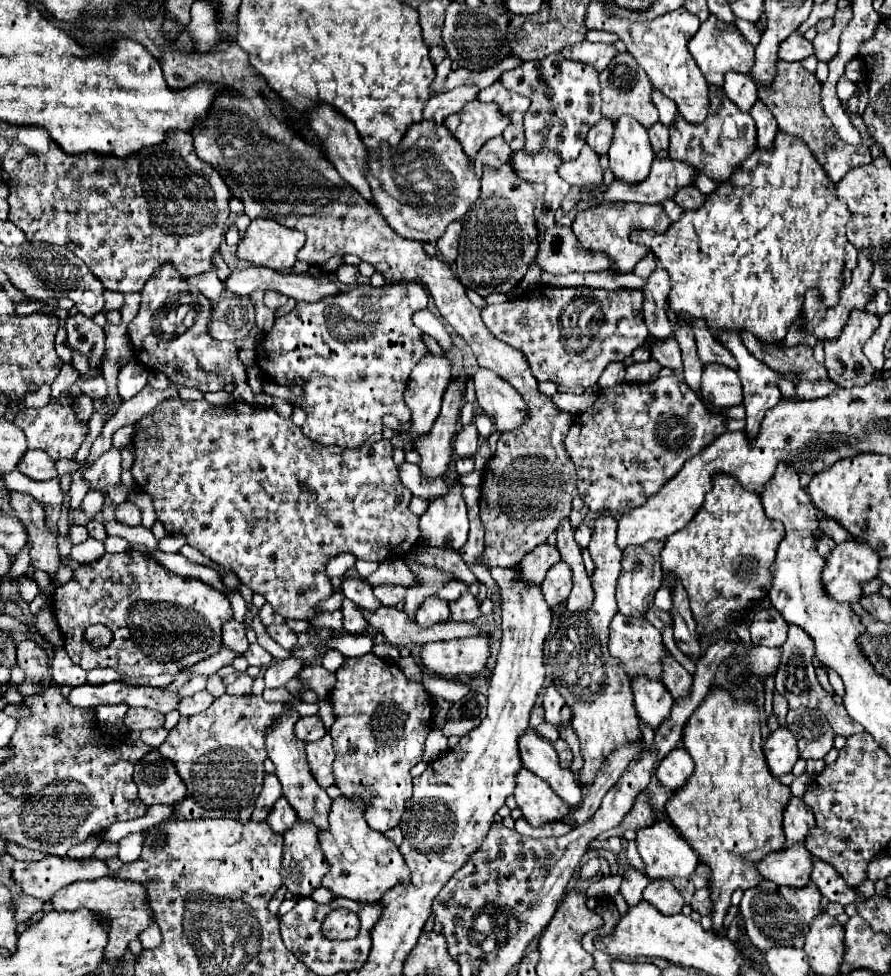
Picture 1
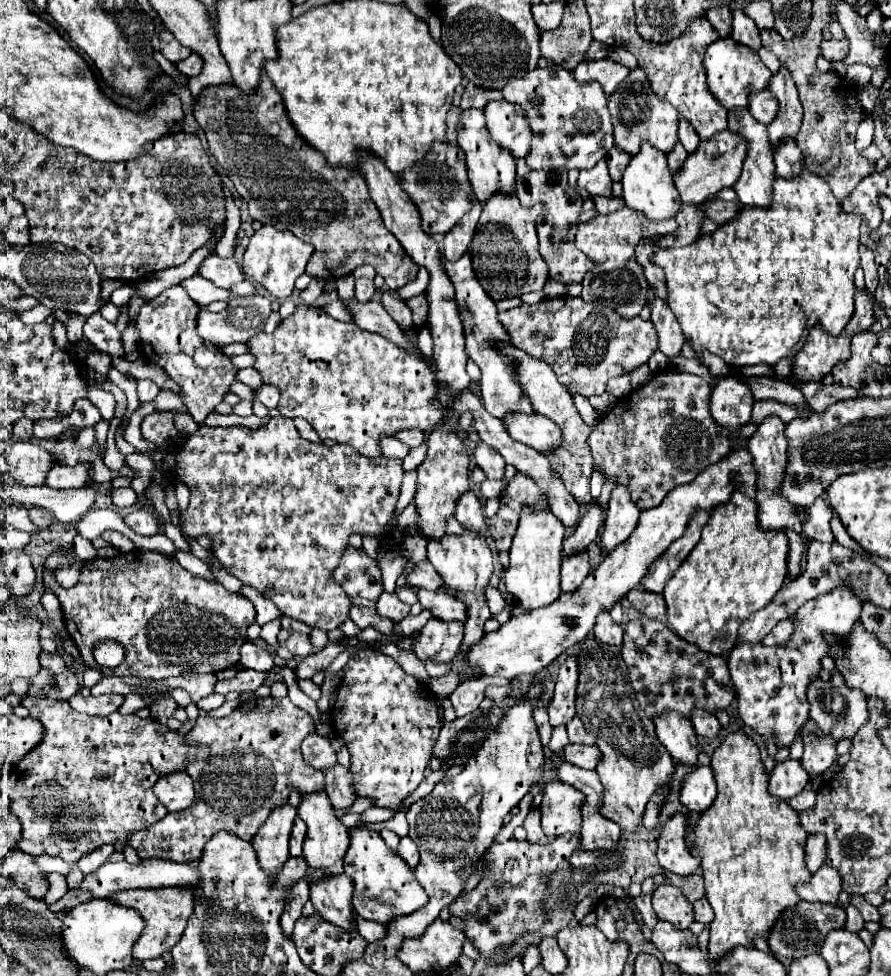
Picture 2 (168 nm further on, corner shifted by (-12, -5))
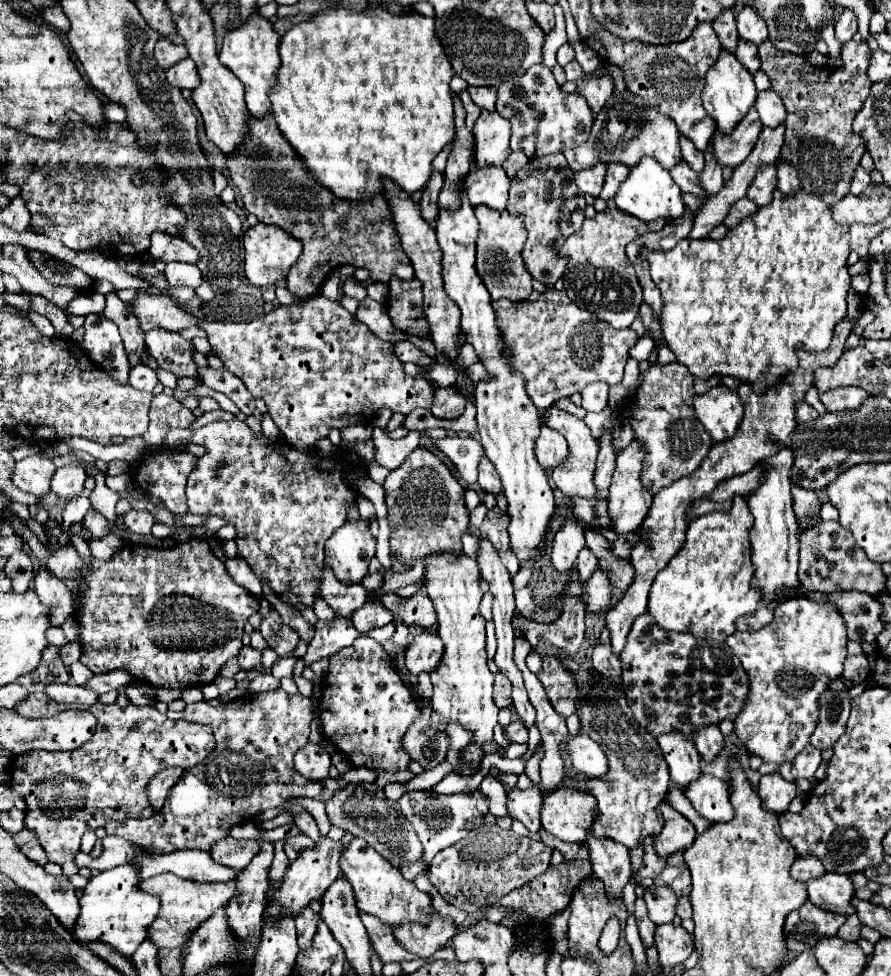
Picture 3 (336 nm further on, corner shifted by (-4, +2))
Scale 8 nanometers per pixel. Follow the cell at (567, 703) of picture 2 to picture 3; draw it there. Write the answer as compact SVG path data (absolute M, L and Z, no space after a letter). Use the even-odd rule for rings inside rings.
M576 569L570 573L568 589L562 593L564 611L556 623L543 624L528 620L523 616L514 616L512 626L515 631L524 631L526 639L534 648L537 640L545 639L556 647L562 647L566 653L576 653L584 643L585 617L584 605L580 603L580 581Z

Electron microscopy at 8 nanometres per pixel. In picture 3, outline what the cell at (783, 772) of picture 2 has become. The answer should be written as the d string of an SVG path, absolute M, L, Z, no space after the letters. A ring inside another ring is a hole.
M780 773L762 775L758 785L758 795L762 799L764 809L774 813L784 813L788 803L798 795L798 787L794 781L786 781Z

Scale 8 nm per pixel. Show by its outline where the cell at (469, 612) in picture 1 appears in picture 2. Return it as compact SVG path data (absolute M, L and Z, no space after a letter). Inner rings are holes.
M419 588L418 600L424 608L432 610L432 618L438 620L464 620L464 604L456 602L454 596L448 596L444 592L432 592Z

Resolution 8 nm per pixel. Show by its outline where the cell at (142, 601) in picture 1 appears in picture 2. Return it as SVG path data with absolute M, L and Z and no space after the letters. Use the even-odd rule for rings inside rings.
M132 550L128 554L118 554L114 558L94 558L82 562L80 578L72 588L61 587L52 573L54 570L43 571L43 582L47 589L58 594L66 630L70 638L76 642L84 662L90 668L100 670L102 674L116 674L116 676L138 676L148 680L166 680L176 678L186 672L194 674L216 674L230 666L236 666L240 660L240 646L248 640L246 628L254 622L256 610L254 604L238 592L228 592L224 586L194 576L192 572L184 570L176 558L164 556L158 552L144 552ZM100 640L116 640L126 648L126 656L118 668L102 668L92 656L94 646Z

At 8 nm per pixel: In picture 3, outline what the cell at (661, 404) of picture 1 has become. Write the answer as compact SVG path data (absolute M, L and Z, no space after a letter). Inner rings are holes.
M678 361L668 365L652 365L642 377L636 391L636 401L628 407L634 441L640 441L640 445L646 449L640 481L652 495L656 495L662 487L672 485L680 477L694 473L712 447L712 437L700 425L700 421L696 421L692 409L692 397L696 395L692 383L692 373L688 373L688 367L680 365Z

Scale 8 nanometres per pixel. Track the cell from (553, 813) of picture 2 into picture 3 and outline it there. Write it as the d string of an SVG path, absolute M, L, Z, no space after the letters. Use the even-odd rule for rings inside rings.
M556 787L544 797L540 819L542 819L542 827L554 837L570 843L582 843L586 837L586 831L592 825L594 815L596 815L596 799L590 793L578 793L578 789Z

